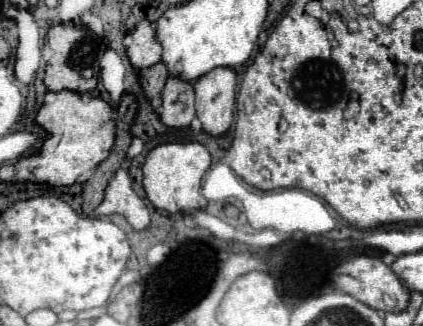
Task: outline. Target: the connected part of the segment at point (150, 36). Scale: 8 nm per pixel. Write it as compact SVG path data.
M142 21L134 31L132 31L132 43L126 49L126 55L136 71L148 69L156 65L162 57L162 47L156 41L154 25L150 21Z

